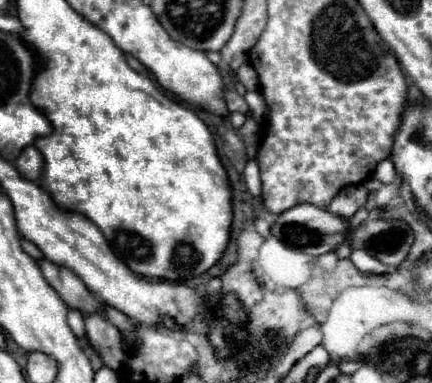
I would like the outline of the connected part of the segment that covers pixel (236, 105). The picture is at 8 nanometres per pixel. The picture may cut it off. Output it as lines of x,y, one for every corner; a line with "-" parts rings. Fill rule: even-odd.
225,90
225,104
227,104
227,110
233,114
233,112
241,112
245,114
249,108
247,108
247,102
243,100
241,94
233,94
231,90

